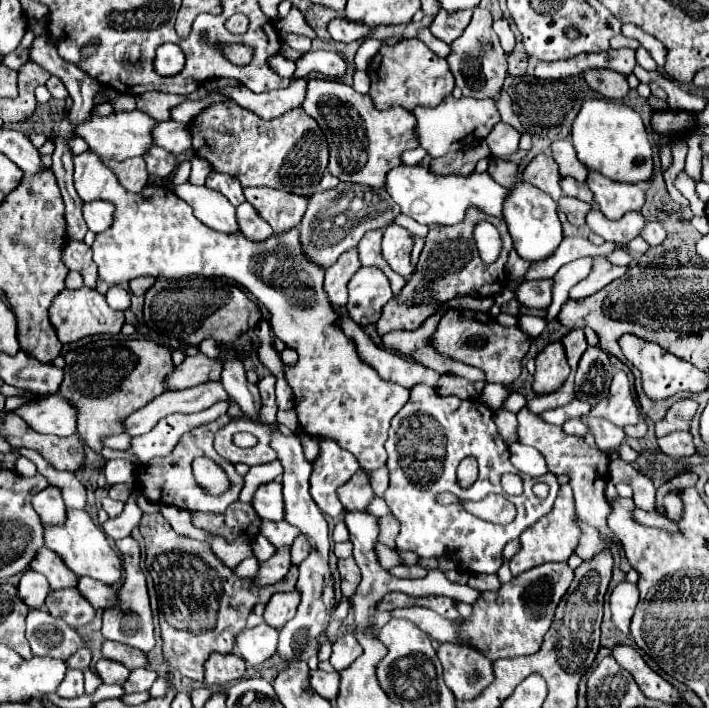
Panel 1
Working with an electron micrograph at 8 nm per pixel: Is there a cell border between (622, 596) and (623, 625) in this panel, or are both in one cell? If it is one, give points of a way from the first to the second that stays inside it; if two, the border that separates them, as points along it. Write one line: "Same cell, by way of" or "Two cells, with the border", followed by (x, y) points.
Same cell, by way of (623, 611)

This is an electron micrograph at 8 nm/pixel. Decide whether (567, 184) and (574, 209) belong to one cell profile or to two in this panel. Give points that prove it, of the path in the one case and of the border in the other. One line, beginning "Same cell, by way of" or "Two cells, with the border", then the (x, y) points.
Two cells, with the border (563, 195), (578, 200), (582, 200), (582, 202), (587, 202), (589, 205), (592, 205)

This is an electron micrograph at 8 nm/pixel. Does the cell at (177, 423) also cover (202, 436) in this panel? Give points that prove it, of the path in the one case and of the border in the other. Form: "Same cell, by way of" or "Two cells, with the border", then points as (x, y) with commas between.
Two cells, with the border (141, 465), (146, 465), (154, 458), (169, 456), (186, 432), (190, 432), (190, 430), (198, 426), (209, 424), (227, 413)

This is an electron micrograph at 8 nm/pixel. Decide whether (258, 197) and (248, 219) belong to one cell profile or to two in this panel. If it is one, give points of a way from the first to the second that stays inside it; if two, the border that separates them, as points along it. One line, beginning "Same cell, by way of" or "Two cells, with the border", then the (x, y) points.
Two cells, with the border (245, 201), (252, 204), (254, 210), (256, 210), (256, 212), (258, 213), (258, 216), (260, 216), (260, 218), (263, 218), (272, 227), (273, 235)

